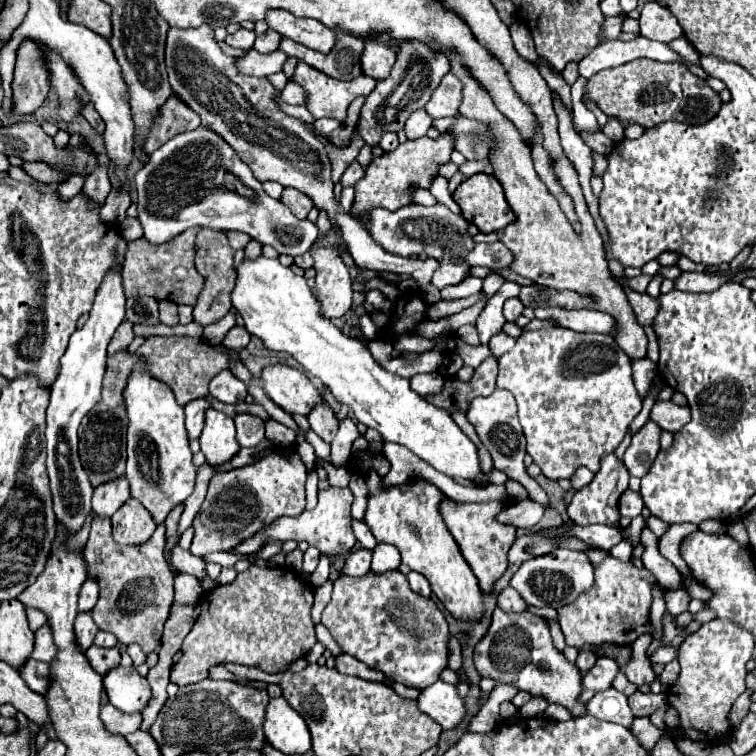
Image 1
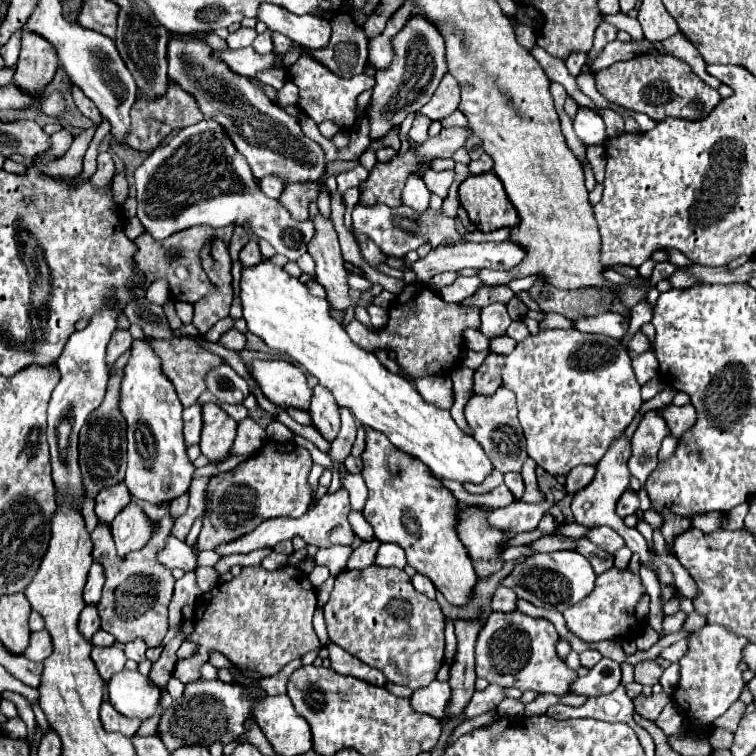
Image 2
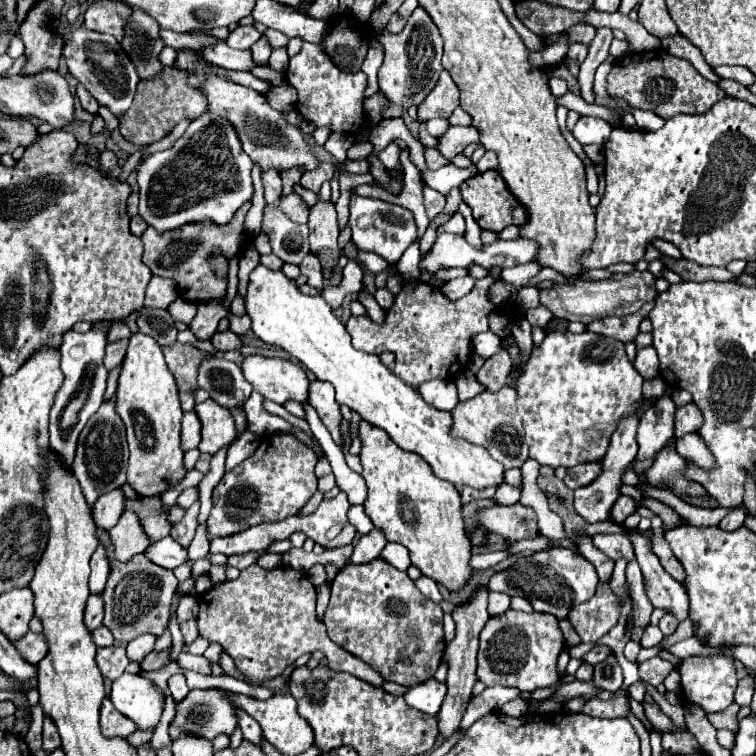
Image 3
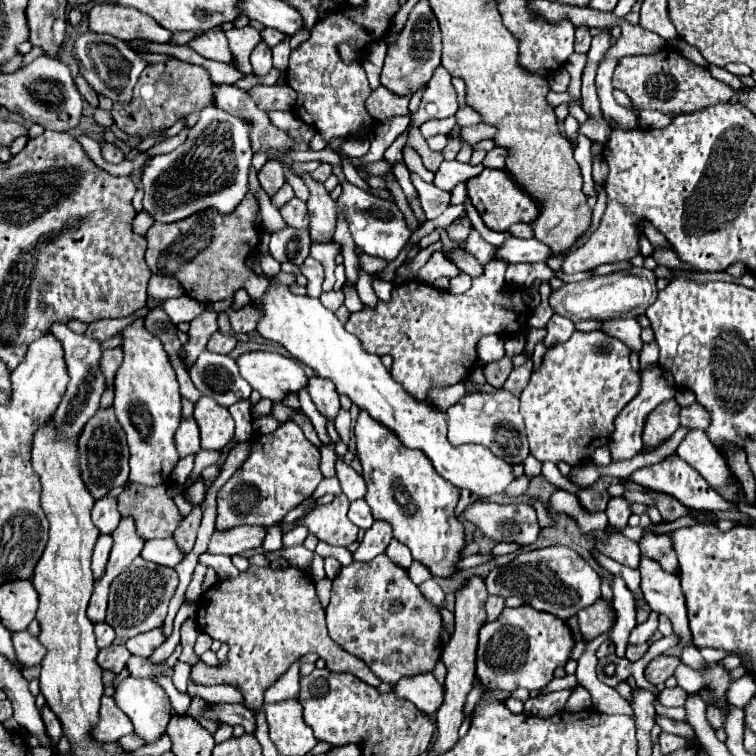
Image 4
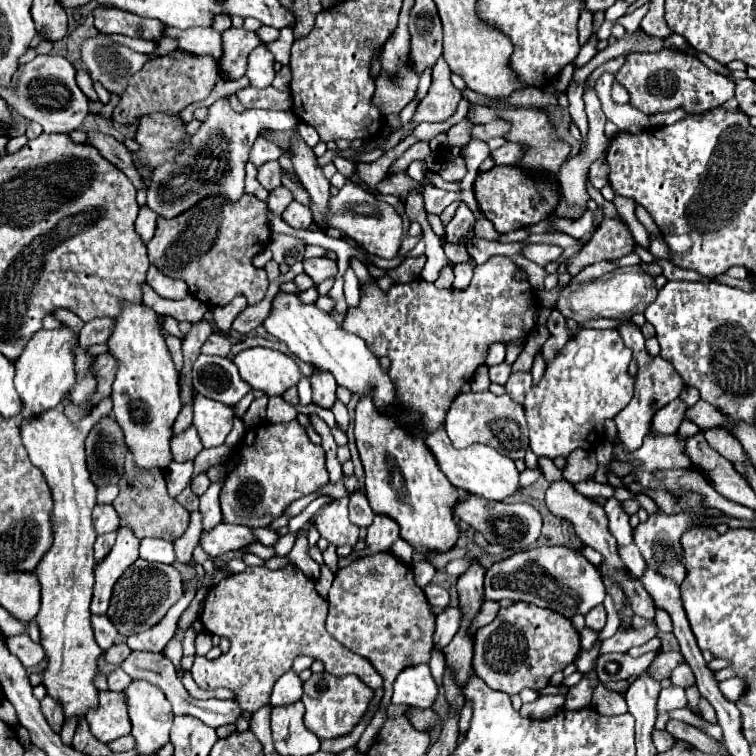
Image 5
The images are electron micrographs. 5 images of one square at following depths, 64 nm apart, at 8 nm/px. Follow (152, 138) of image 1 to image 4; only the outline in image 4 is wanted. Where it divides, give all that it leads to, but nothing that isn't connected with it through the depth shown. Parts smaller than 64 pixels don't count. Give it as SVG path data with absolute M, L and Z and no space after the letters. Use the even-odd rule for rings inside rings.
M172 58L164 64L150 64L140 74L140 80L134 88L132 102L114 104L112 118L122 132L144 140L144 136L148 136L152 132L160 132L164 128L174 126L180 118L188 116L190 112L210 106L212 90L214 90L214 82L210 80L208 70L204 70L202 66L188 64L178 58Z

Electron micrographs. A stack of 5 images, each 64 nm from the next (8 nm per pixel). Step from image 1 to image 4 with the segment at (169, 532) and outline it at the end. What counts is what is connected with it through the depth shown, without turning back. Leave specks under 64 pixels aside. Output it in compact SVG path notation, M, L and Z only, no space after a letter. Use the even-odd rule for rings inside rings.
M196 480L186 492L184 492L184 496L186 496L186 500L190 502L190 504L200 504L202 500L204 500L204 484L202 484L202 480Z

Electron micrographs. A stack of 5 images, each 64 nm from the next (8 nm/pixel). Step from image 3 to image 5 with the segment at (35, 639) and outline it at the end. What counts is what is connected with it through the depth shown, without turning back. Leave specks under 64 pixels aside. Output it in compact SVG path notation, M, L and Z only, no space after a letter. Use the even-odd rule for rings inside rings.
M26 632L8 638L8 650L24 664L24 668L36 666L44 658L44 648L38 642L32 642Z

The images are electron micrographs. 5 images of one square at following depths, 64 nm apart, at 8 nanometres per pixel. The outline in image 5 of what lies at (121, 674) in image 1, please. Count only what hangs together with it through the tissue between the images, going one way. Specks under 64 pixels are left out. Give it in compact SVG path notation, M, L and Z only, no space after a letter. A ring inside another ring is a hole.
M132 680L128 688L122 690L128 714L132 720L132 736L136 738L136 750L140 754L154 754L158 748L162 748L170 740L170 728L172 728L172 706L168 704L168 698L160 688L156 688L150 682L144 680Z

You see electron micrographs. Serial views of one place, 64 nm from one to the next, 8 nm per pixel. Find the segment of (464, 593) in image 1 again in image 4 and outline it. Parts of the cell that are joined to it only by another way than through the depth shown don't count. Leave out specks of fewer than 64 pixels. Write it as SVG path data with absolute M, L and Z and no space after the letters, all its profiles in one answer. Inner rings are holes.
M360 412L356 420L356 450L362 462L362 476L366 480L366 504L374 520L384 520L392 526L392 536L406 544L412 552L412 558L424 564L432 576L450 578L458 572L460 554L466 546L464 526L456 516L456 504L460 500L460 490L446 480L440 480L432 472L432 464L404 448L388 428L380 428L374 420L368 420Z

